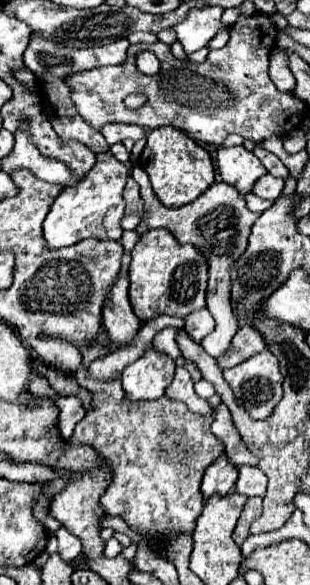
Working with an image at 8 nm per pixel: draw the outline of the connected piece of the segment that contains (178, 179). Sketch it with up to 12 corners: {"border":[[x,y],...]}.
{"border":[[175,127],[147,135],[139,167],[165,207],[215,183],[211,155]]}

